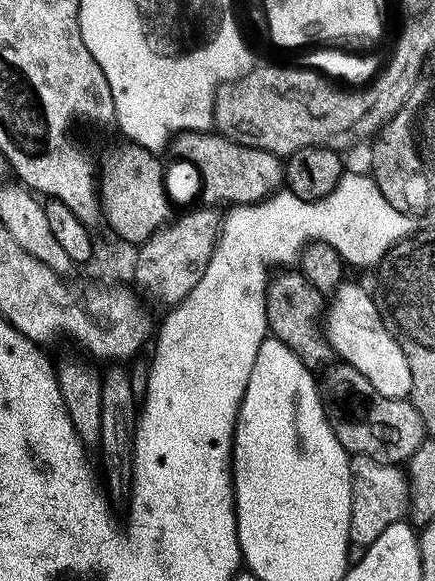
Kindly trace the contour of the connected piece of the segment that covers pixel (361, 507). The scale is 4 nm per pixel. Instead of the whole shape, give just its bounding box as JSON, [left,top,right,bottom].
[347,455,410,548]

